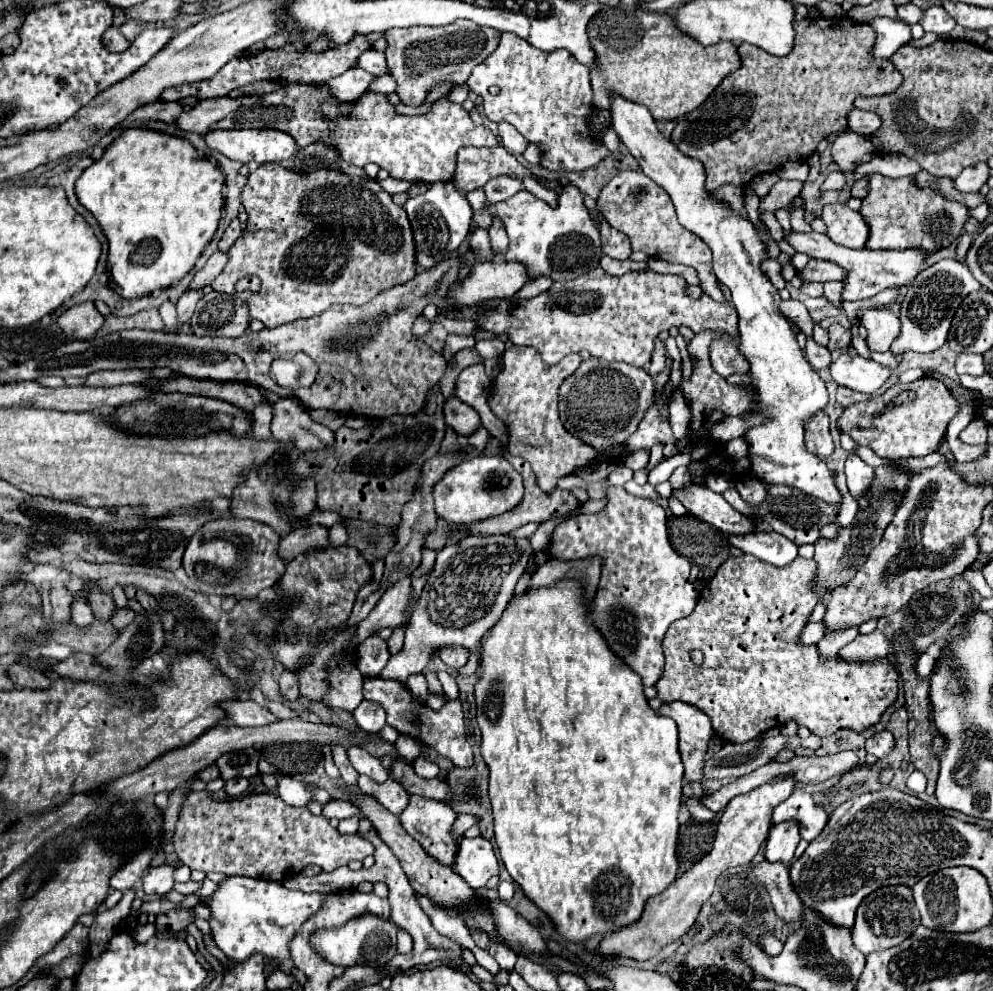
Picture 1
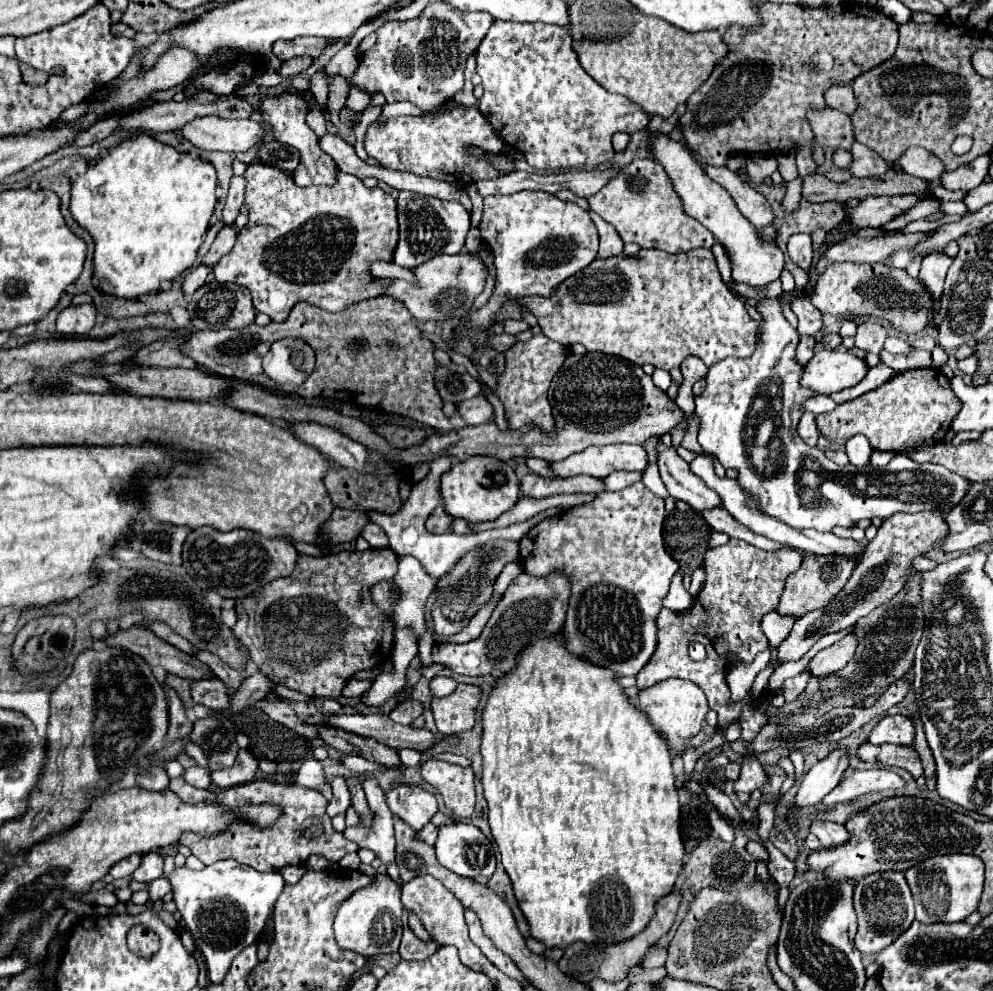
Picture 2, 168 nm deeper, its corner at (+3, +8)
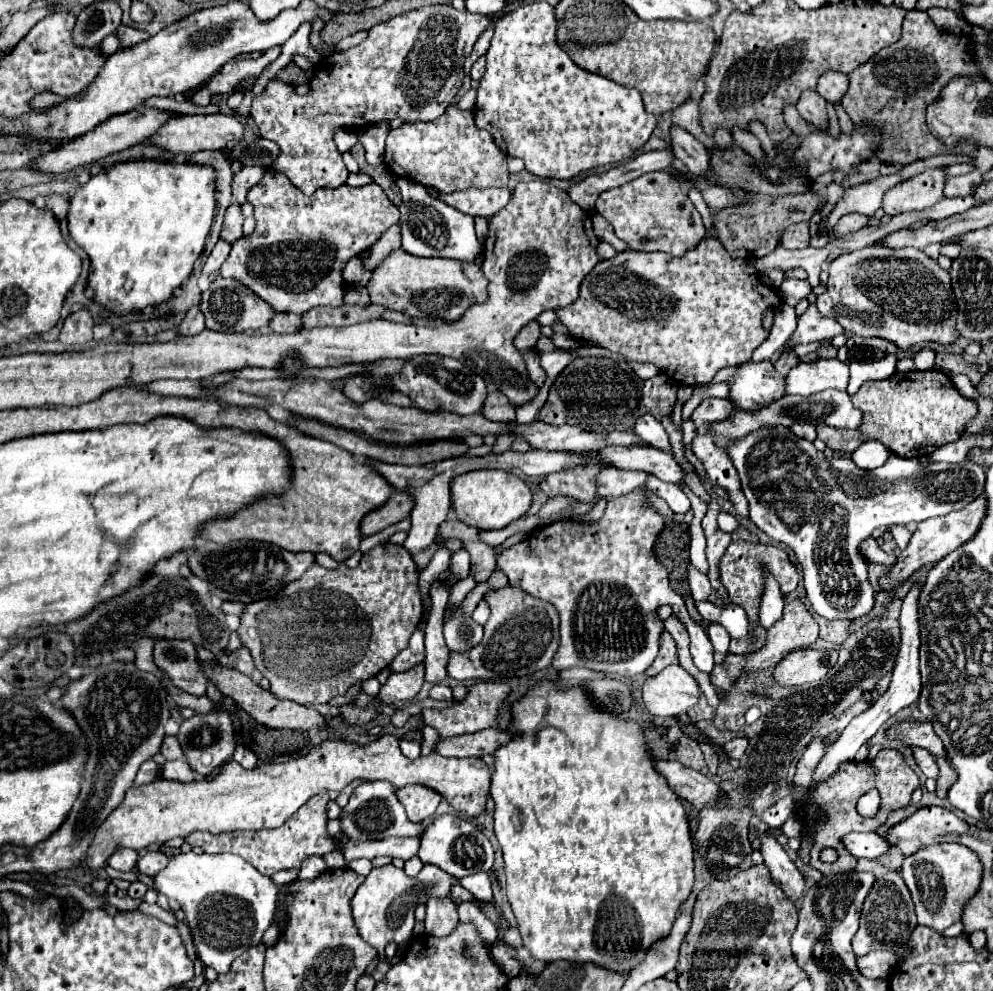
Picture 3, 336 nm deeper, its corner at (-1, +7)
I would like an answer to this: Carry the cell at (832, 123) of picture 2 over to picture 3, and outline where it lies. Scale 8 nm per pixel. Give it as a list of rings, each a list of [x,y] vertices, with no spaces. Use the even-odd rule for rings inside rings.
[[[808,90],[800,96],[798,104],[796,104],[800,116],[810,122],[816,124],[818,128],[826,128],[828,126],[828,114],[826,114],[826,100],[816,92],[816,90]]]

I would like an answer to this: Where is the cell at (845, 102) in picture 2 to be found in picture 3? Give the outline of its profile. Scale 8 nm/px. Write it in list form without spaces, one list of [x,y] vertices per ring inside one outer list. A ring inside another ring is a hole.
[[[828,70],[828,74],[822,74],[822,78],[818,80],[816,90],[820,92],[820,96],[828,102],[838,102],[842,100],[842,96],[848,90],[848,76],[840,74],[836,70]]]

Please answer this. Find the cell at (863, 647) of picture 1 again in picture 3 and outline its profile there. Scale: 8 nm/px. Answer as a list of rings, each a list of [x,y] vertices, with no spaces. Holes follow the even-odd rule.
[[[794,650],[776,664],[772,672],[772,682],[778,686],[800,686],[816,682],[826,676],[826,672],[836,664],[836,650]]]

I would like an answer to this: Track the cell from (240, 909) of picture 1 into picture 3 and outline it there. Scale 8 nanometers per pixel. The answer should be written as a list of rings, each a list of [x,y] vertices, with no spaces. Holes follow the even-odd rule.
[[[178,854],[152,880],[158,894],[174,898],[180,904],[198,958],[218,974],[226,974],[234,958],[250,946],[260,944],[276,912],[278,888],[274,882],[236,854]]]

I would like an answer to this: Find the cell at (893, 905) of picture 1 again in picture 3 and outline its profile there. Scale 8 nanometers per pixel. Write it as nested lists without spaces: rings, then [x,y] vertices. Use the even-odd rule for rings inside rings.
[[[888,872],[874,882],[864,902],[864,910],[860,916],[860,928],[856,936],[852,938],[854,954],[864,956],[872,950],[894,950],[896,952],[904,942],[908,942],[908,934],[912,934],[914,928],[916,928],[916,914],[914,914],[910,892],[900,872]]]

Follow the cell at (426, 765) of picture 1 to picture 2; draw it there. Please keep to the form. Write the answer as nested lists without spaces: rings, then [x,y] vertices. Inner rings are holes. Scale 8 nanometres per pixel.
[[[400,749],[398,753],[400,753],[400,759],[402,759],[402,763],[404,763],[406,767],[414,767],[414,765],[418,765],[418,761],[420,761],[420,751]]]

